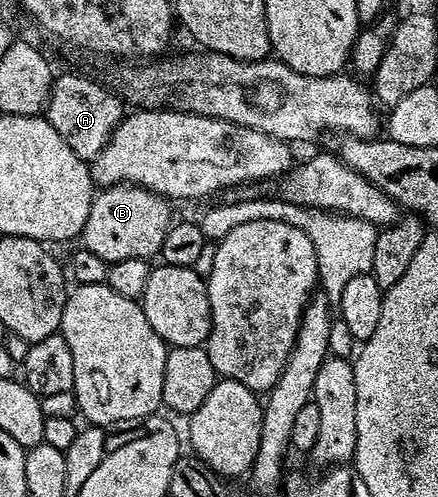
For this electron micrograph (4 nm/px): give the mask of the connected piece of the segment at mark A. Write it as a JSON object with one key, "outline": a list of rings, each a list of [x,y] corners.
{"outline":[[[59,74],[50,86],[44,117],[52,125],[52,129],[56,129],[56,133],[60,133],[64,141],[68,141],[76,157],[93,161],[110,140],[114,126],[122,120],[123,114],[123,100],[115,95],[105,82],[98,80],[97,83],[96,80],[85,79],[82,75]]]}

